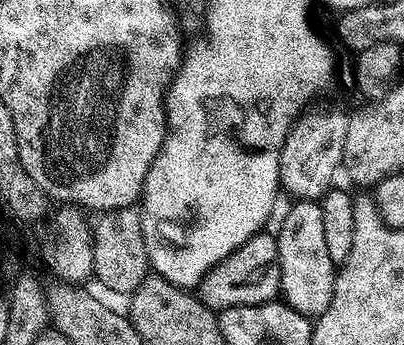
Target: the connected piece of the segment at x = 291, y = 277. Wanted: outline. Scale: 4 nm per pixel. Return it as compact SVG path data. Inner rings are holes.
M296 199L277 237L282 299L290 308L308 318L318 318L321 314L325 314L325 310L329 310L329 302L333 302L337 266L333 258L329 258L329 250L325 247L322 224L321 206L318 202Z

